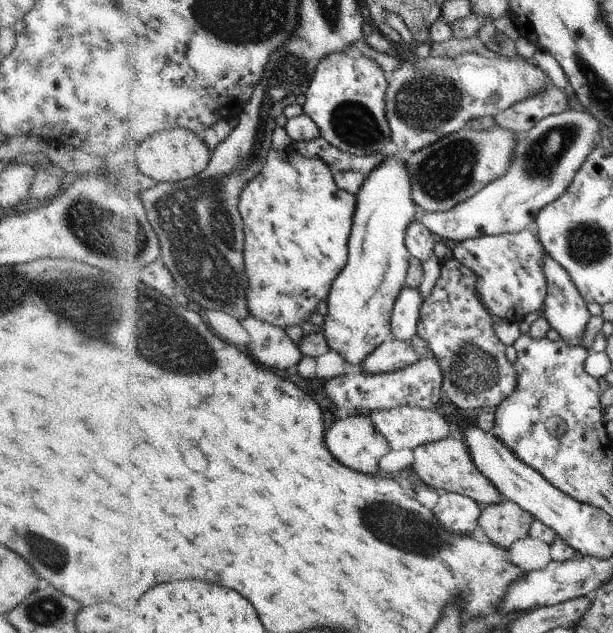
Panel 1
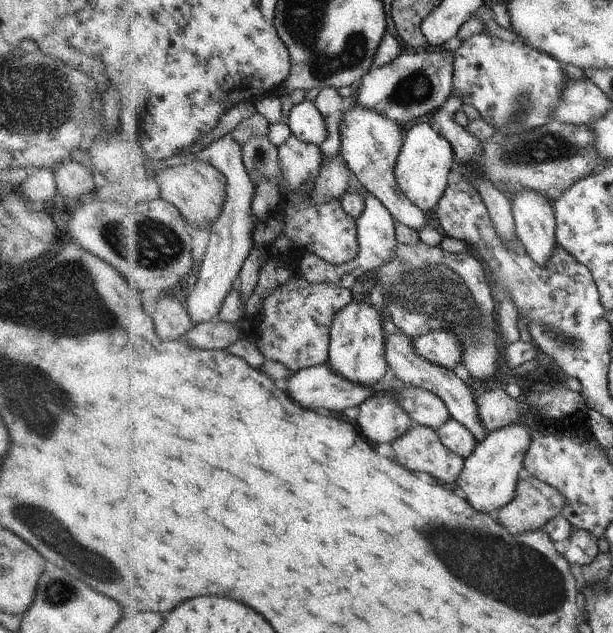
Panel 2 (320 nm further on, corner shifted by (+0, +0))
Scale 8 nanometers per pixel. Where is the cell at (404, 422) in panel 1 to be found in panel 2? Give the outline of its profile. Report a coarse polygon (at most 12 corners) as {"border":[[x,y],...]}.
{"border":[[451,418],[435,429],[446,448],[464,460],[479,443],[469,428]]}

